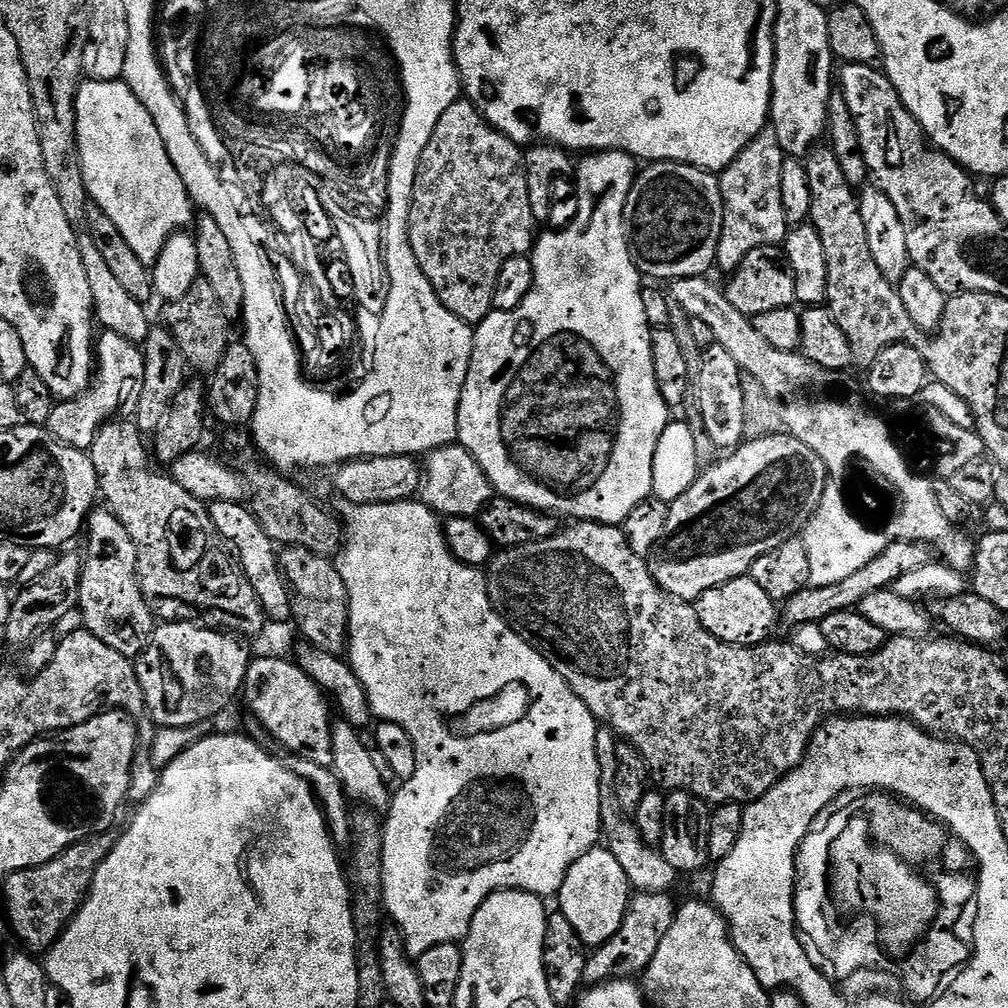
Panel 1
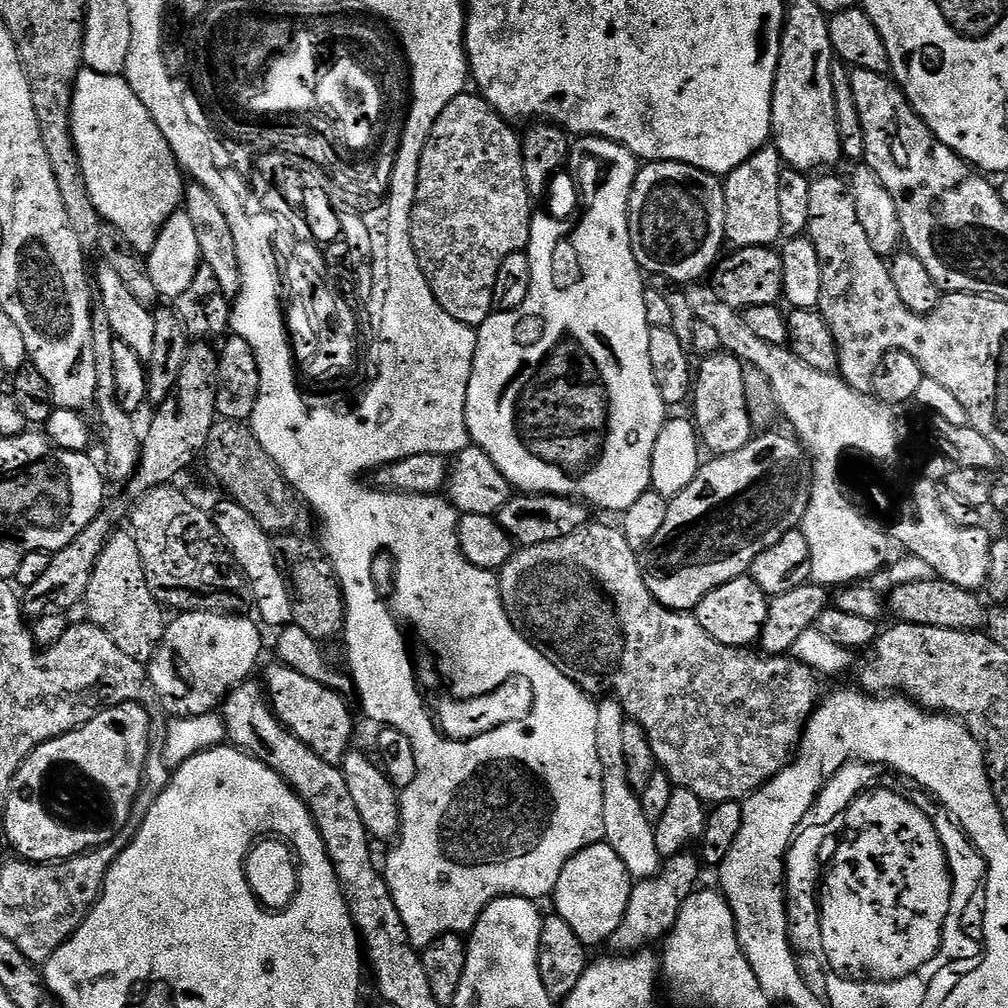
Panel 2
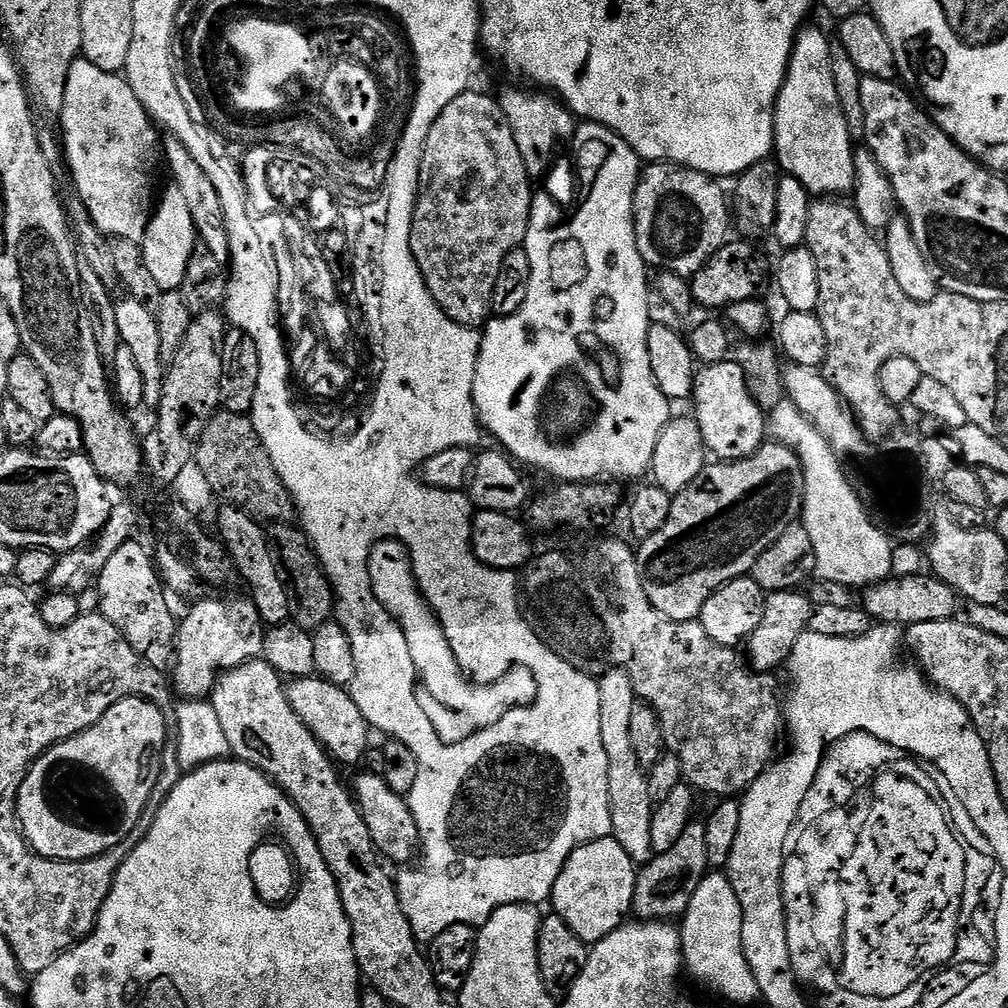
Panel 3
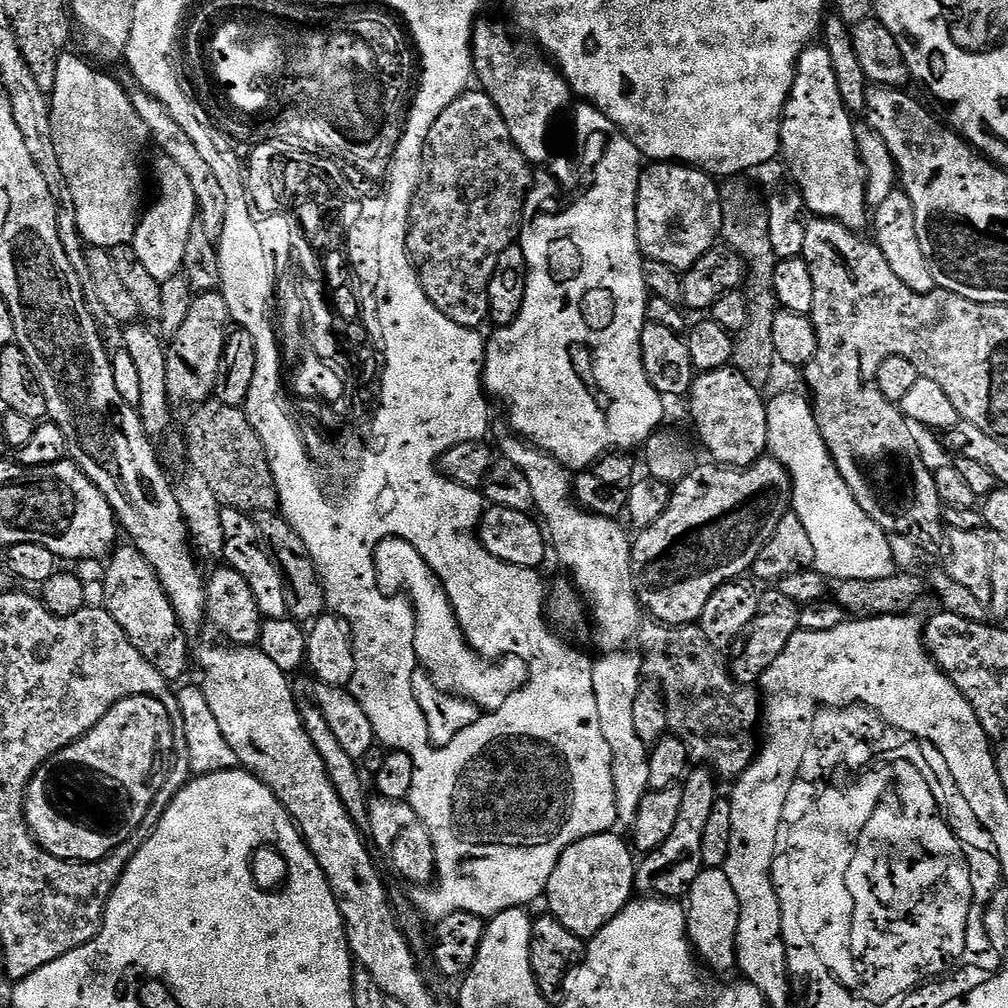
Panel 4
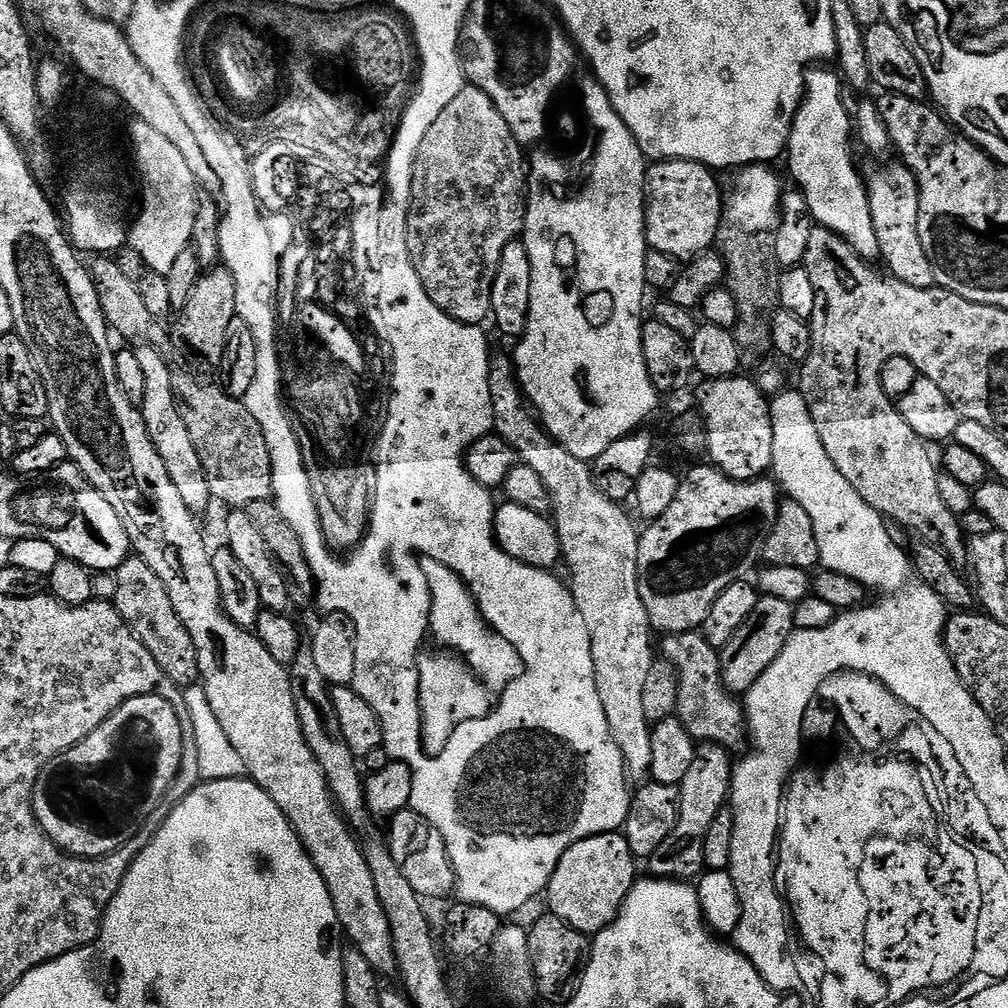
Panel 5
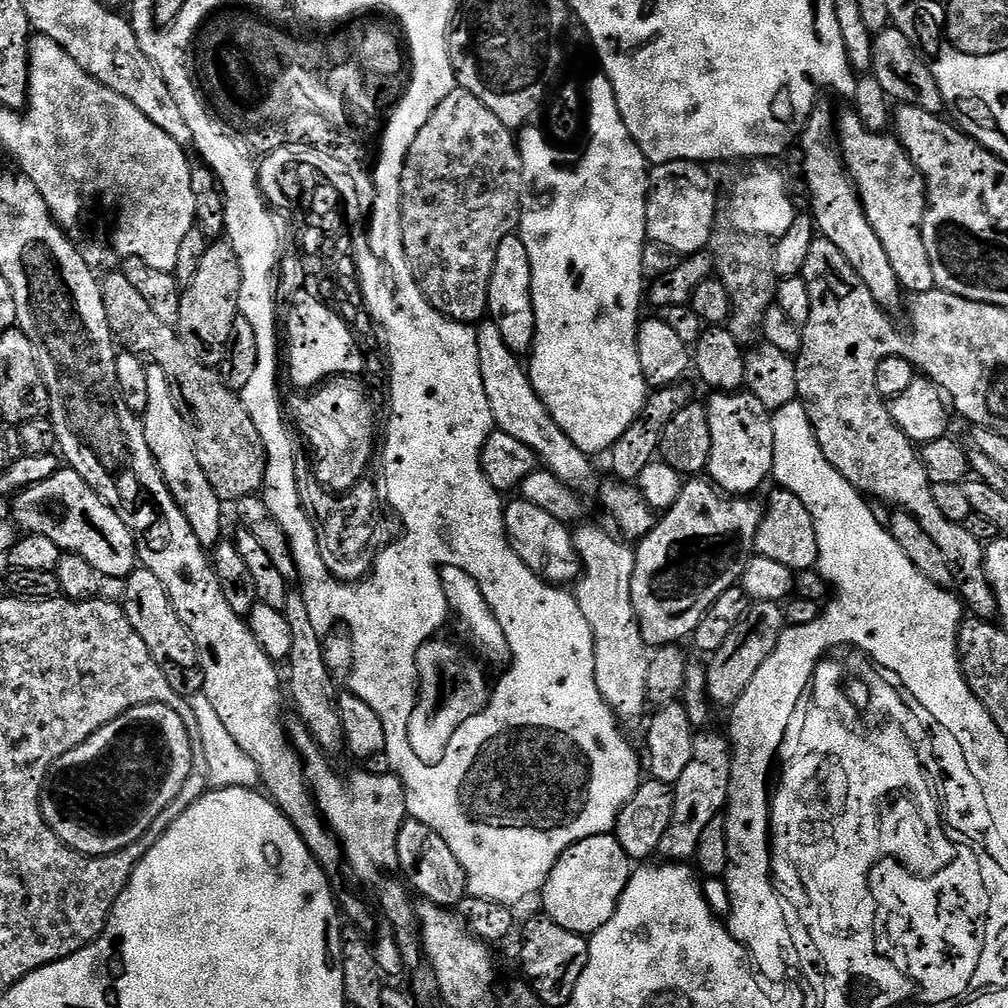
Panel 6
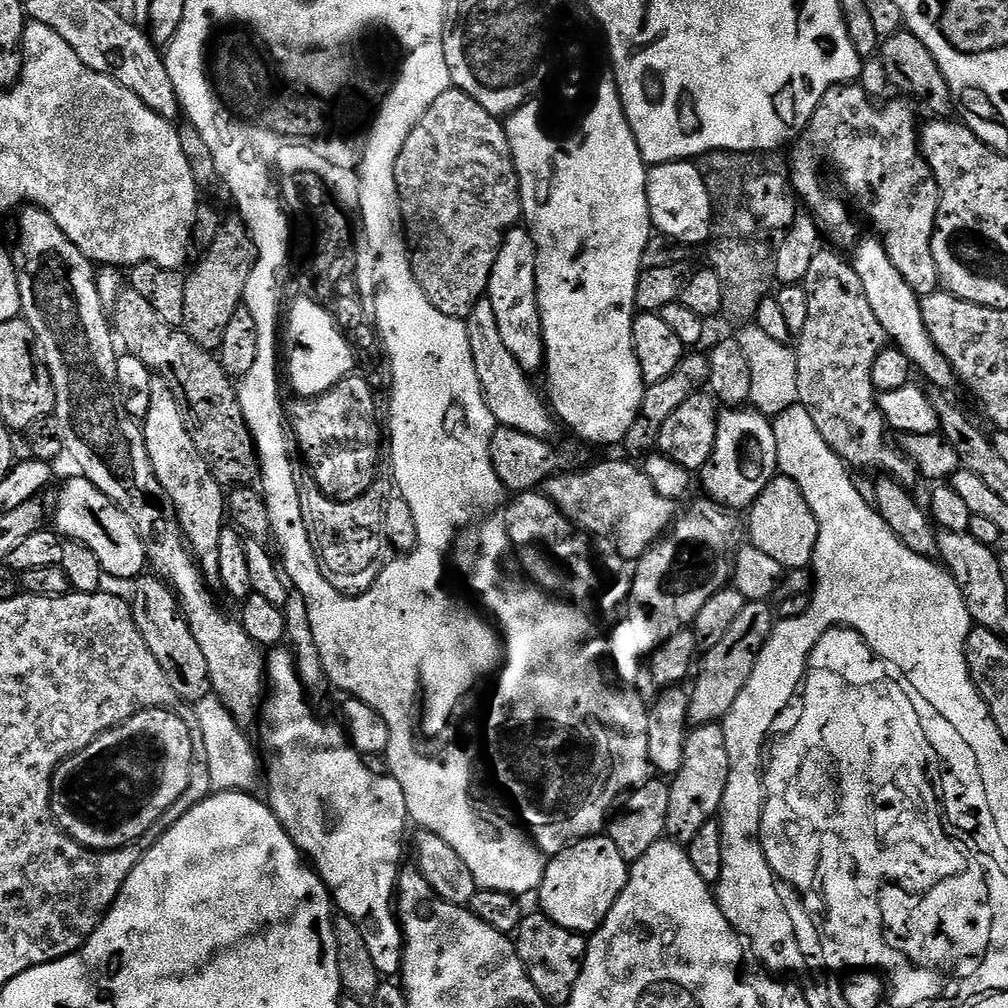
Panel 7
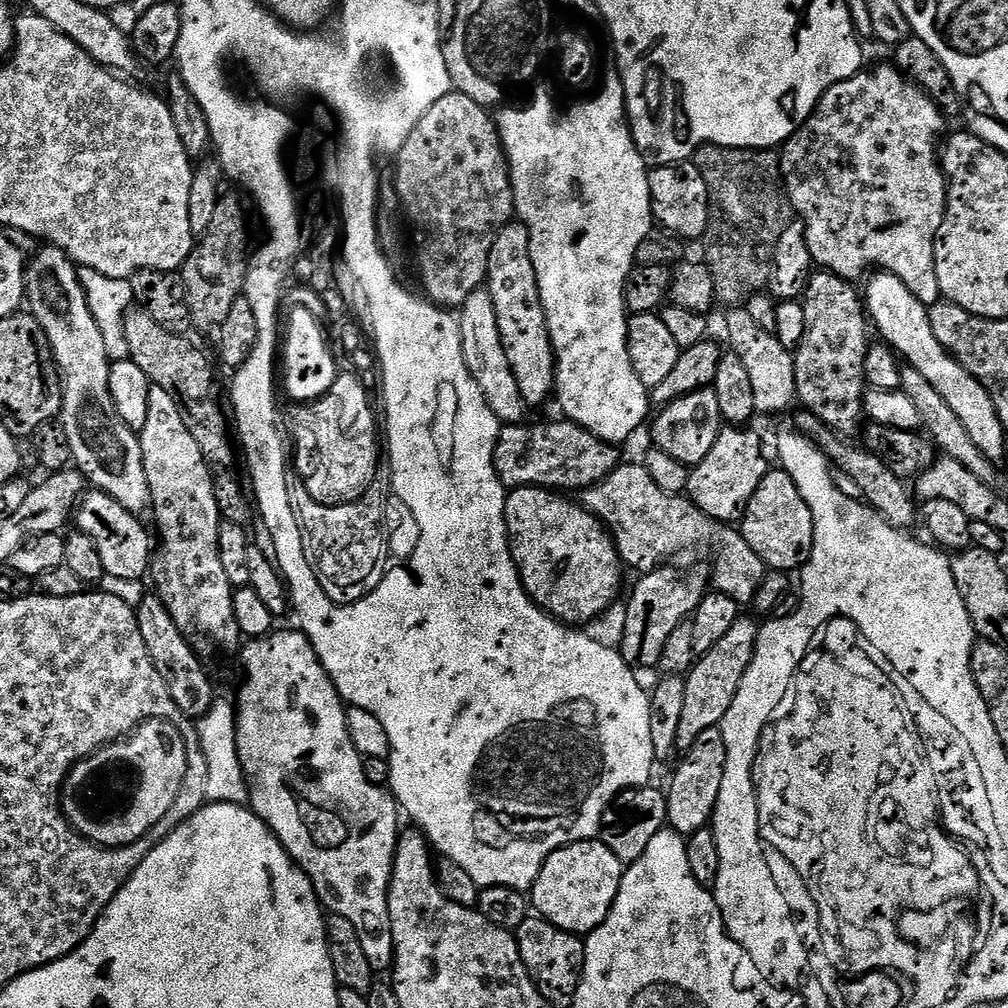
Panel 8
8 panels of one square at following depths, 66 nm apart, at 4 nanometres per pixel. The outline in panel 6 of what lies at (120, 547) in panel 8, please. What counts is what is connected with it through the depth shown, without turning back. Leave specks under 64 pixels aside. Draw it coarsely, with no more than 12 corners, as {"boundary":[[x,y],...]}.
{"boundary":[[73,468],[17,492],[17,529],[86,558],[138,567],[136,537]]}

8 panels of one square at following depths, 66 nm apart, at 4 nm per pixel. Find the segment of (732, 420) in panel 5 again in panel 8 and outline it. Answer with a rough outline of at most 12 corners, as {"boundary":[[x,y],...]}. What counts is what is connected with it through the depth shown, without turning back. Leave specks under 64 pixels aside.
{"boundary":[[721,427],[688,474],[712,520],[744,519],[770,471],[759,434]]}

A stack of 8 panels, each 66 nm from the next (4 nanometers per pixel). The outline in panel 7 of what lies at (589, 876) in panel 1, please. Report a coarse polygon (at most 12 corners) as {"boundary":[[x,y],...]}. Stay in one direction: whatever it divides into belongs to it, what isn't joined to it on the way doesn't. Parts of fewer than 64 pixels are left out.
{"boundary":[[608,835],[549,859],[544,915],[591,934],[626,886],[629,861]]}

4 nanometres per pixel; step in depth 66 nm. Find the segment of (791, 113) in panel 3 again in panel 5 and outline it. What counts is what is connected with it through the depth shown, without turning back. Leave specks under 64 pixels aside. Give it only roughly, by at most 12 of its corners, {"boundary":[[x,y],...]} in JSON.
{"boundary":[[813,67],[786,161],[812,220],[881,255],[841,77]]}

